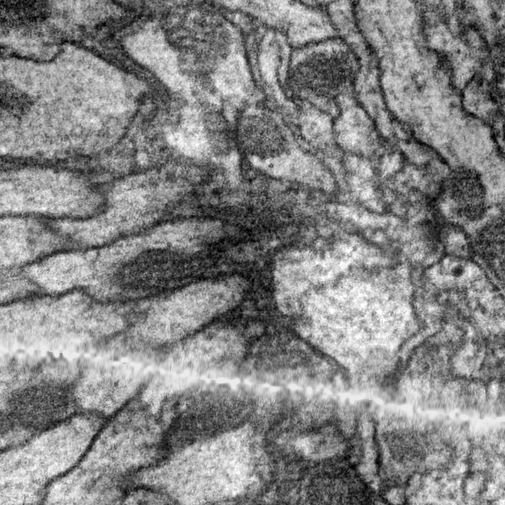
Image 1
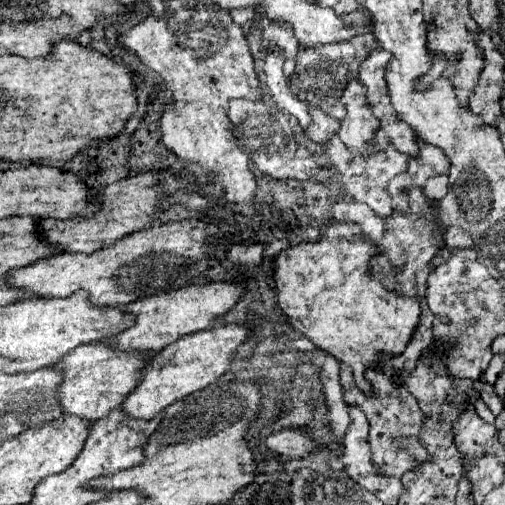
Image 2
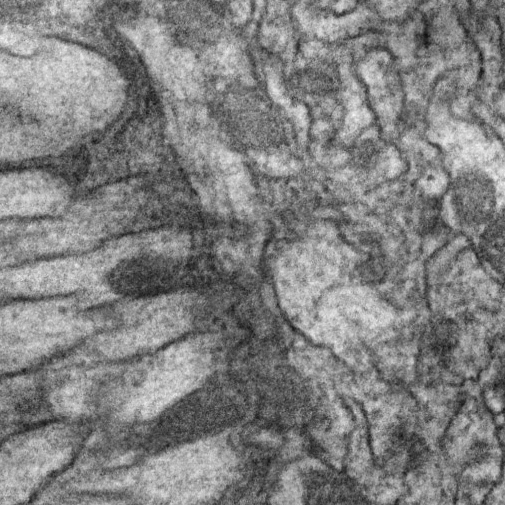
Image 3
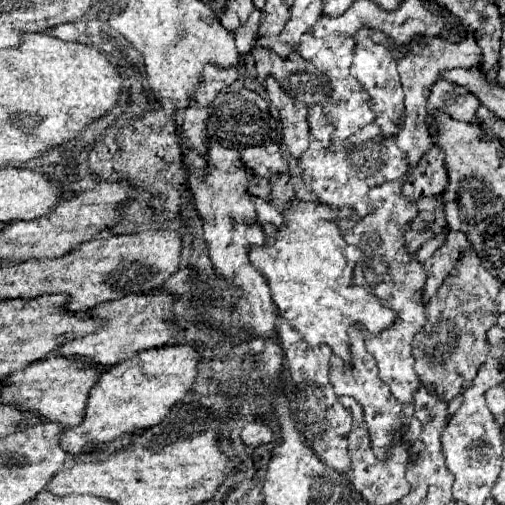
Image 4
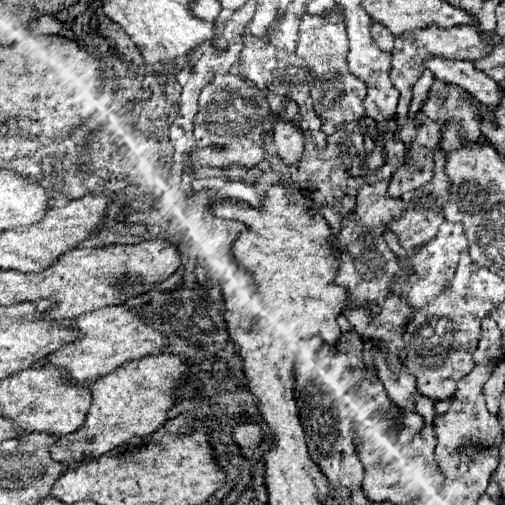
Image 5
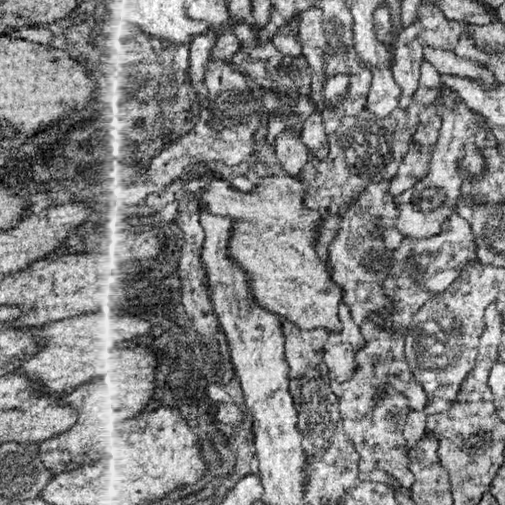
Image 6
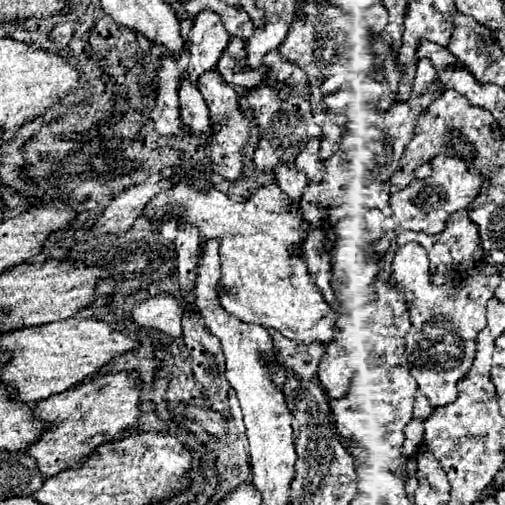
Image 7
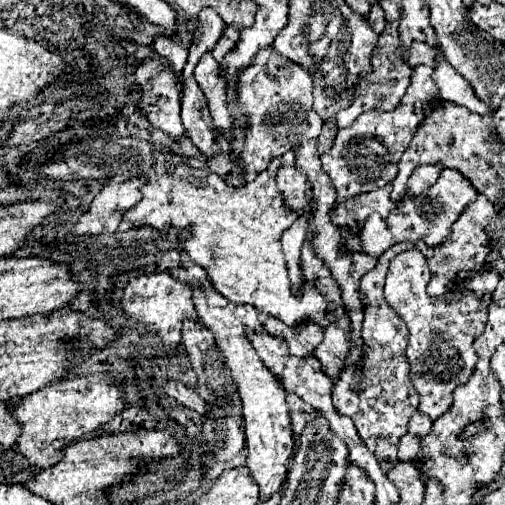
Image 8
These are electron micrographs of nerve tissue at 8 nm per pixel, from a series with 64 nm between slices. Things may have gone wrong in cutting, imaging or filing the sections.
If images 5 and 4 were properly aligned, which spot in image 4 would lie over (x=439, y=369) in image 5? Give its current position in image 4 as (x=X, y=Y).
(x=444, y=374)

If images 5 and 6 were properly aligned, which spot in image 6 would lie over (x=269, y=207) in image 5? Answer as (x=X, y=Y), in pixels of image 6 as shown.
(x=274, y=204)

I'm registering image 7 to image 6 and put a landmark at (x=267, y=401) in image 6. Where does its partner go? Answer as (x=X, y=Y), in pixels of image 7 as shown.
(x=267, y=418)

